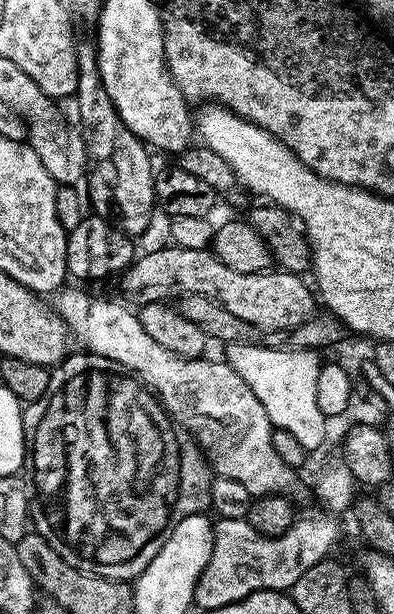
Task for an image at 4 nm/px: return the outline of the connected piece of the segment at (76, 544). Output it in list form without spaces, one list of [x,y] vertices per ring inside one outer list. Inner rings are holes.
[[[68,355],[67,359],[51,372],[49,390],[45,390],[41,398],[30,401],[23,409],[25,454],[22,471],[25,473],[27,497],[31,507],[30,523],[34,531],[39,532],[41,538],[45,538],[45,542],[49,542],[49,546],[53,546],[53,550],[57,550],[57,554],[65,558],[65,562],[69,562],[69,566],[106,580],[133,582],[143,573],[145,566],[149,566],[149,562],[157,558],[157,550],[165,546],[171,529],[177,526],[177,522],[181,522],[181,518],[198,516],[210,509],[213,473],[207,457],[203,454],[203,449],[199,447],[194,436],[184,435],[184,440],[179,437],[180,429],[168,416],[167,409],[163,407],[159,397],[134,372],[121,366],[121,362],[113,362],[104,356],[82,355]]]

